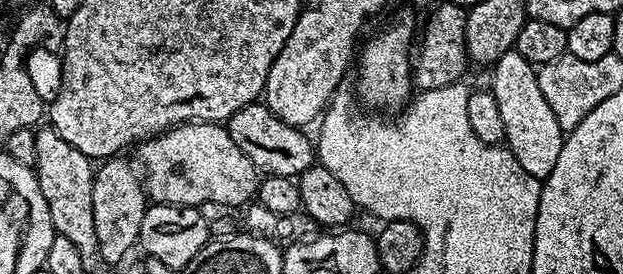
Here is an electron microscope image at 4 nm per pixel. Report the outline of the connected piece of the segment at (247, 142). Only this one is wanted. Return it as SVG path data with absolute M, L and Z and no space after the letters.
M261 101L250 102L244 108L240 108L234 115L226 119L225 123L228 136L232 136L232 144L252 160L252 164L263 175L275 174L276 176L288 176L297 179L309 166L315 165L316 146L306 135L305 129L284 124Z

